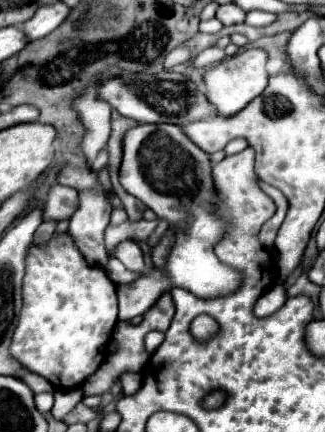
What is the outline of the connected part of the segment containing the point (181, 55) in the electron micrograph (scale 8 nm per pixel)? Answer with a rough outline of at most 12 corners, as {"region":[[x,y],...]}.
{"region":[[179,46],[165,58],[165,68],[191,62],[185,46]]}

